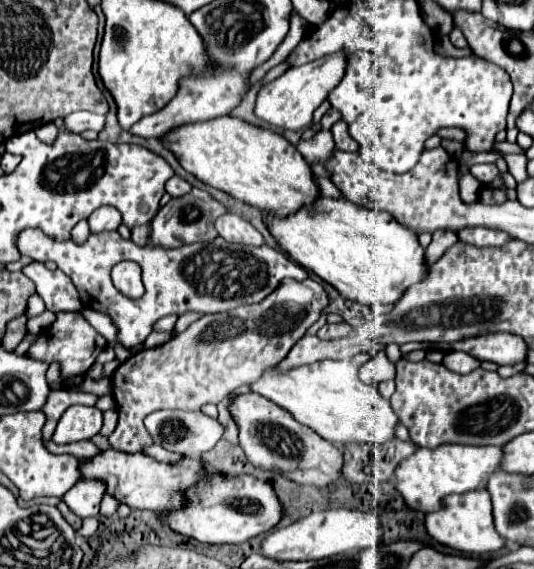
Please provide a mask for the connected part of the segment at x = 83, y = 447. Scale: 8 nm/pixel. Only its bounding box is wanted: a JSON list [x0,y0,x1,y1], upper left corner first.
[44,440,98,460]

